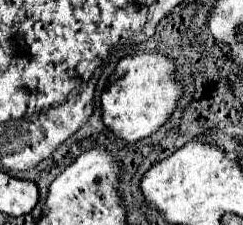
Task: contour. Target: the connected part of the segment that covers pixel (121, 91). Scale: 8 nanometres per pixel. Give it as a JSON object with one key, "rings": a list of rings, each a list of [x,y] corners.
{"rings":[[[157,53],[123,57],[101,93],[101,119],[105,127],[123,143],[137,143],[153,135],[173,113],[183,87],[175,81],[173,63]]]}

